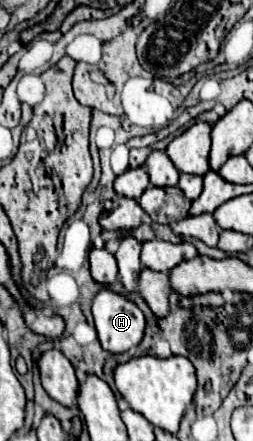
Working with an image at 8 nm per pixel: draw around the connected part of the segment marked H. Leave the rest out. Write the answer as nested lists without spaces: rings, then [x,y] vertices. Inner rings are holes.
[[[102,289],[92,301],[92,315],[98,339],[110,353],[128,351],[144,337],[144,313],[120,293]]]

